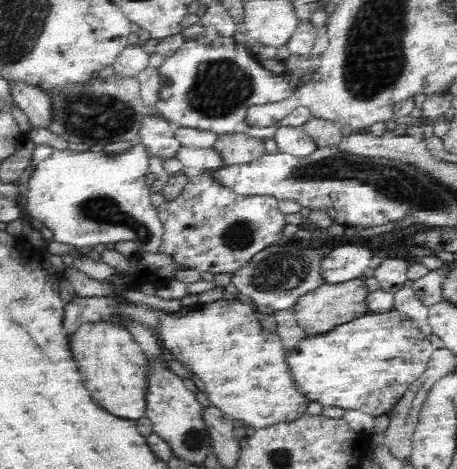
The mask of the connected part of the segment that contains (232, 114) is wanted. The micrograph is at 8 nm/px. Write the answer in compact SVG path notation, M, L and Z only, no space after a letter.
M208 28L208 33L196 40L185 40L177 52L164 58L158 73L164 79L164 86L155 106L161 117L177 122L179 126L210 130L218 135L243 133L262 139L273 137L278 126L301 128L312 117L310 110L301 106L285 115L279 124L249 125L246 118L249 107L289 99L296 85L289 82L283 73L276 75L265 69L257 56L233 35L225 36L215 29Z

